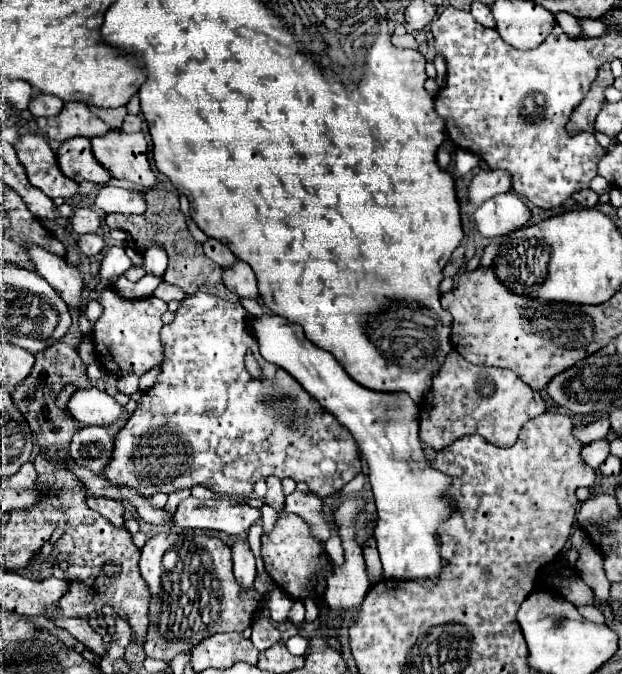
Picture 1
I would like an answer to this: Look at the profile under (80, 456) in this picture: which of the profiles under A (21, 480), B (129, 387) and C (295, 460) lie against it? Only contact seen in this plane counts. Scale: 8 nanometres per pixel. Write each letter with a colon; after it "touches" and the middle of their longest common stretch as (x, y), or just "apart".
A: apart
B: apart
C: touches (110, 456)

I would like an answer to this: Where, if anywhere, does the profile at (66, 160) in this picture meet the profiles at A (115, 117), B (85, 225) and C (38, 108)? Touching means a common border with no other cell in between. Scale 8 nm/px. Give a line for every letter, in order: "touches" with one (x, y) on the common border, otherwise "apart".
A: apart
B: apart
C: apart

